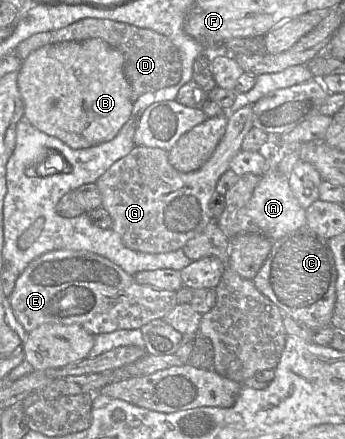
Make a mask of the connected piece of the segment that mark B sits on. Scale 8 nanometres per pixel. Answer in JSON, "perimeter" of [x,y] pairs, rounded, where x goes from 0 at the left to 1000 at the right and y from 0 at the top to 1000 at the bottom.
{"perimeter":[[[290,87],[142,100],[96,116],[64,139],[49,191],[70,235],[67,269],[212,339],[258,337],[330,317],[374,271],[397,226],[359,169],[357,123]]]}

